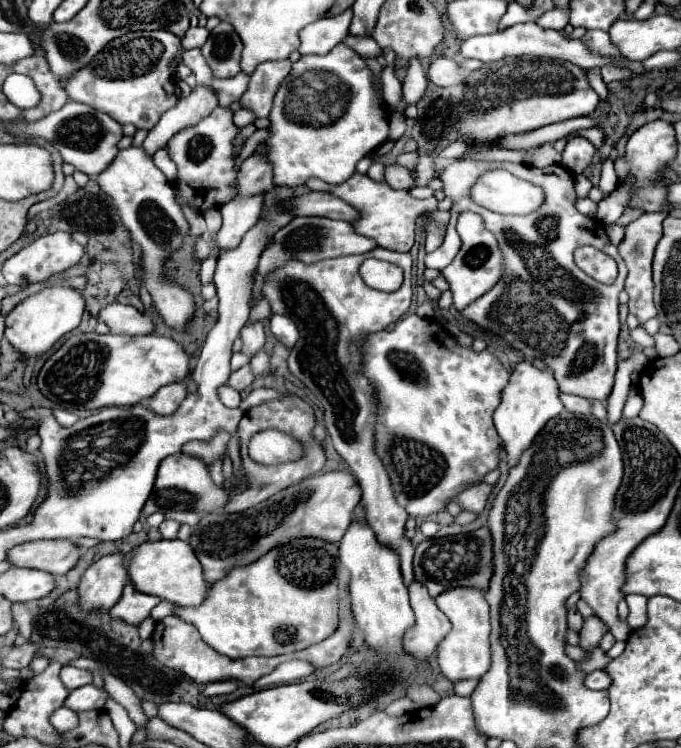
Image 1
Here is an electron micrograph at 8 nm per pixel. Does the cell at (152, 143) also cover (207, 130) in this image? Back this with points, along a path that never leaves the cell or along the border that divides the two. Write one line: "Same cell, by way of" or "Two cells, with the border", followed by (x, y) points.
Two cells, with the border (168, 149), (171, 138), (174, 138), (183, 130), (192, 129), (193, 126), (199, 125), (203, 118), (206, 118), (217, 108)

